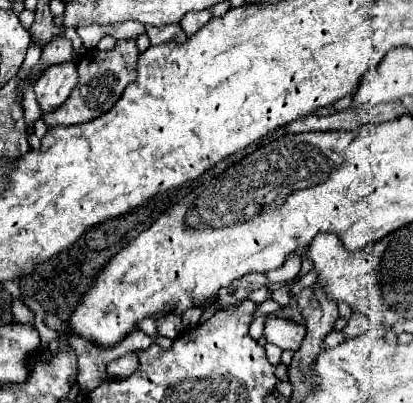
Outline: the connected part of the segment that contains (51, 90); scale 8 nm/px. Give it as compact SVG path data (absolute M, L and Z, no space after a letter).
M65 61L65 63L49 65L41 73L39 81L35 83L35 93L37 93L39 107L45 113L57 109L69 97L69 93L75 89L77 81L79 79L77 79L75 63Z

